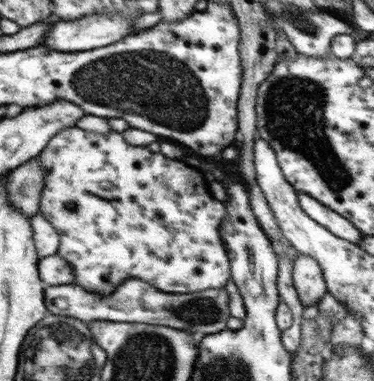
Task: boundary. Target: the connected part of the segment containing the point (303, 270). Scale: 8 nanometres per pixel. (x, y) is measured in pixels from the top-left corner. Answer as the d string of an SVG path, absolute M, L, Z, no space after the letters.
M298 255L292 278L303 307L317 304L327 293L321 265L311 256Z

